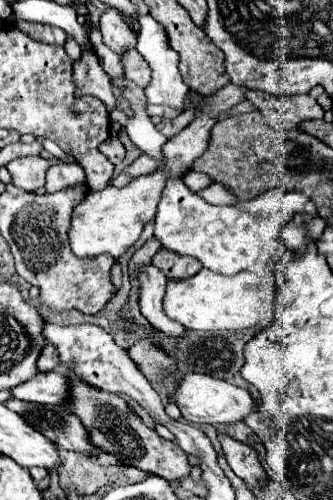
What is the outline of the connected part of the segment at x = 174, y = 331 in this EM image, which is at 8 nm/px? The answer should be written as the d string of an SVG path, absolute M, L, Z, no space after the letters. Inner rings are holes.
M144 264L136 270L136 278L138 278L138 304L140 304L140 312L142 316L160 332L168 334L168 336L182 336L184 326L170 320L164 310L162 310L162 298L164 298L164 290L166 290L166 276L162 276L160 268L154 268L154 264Z

